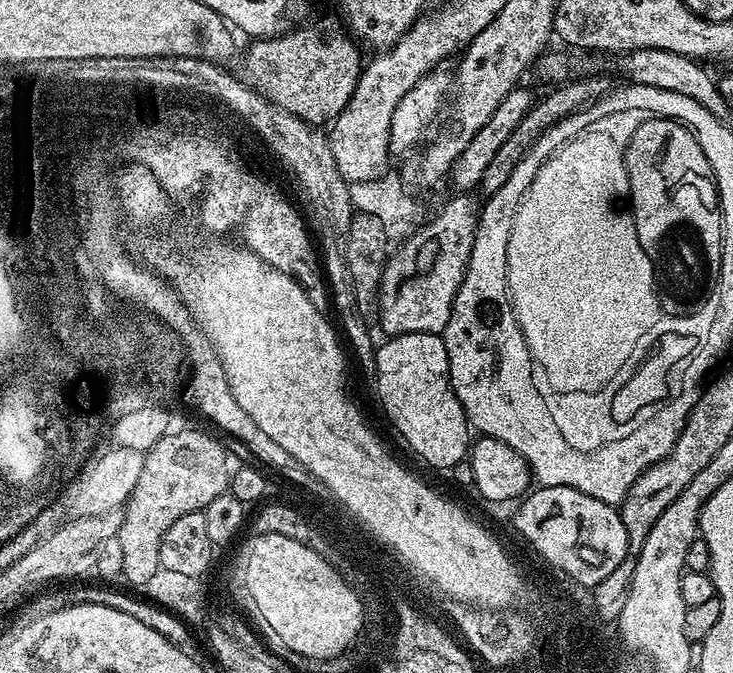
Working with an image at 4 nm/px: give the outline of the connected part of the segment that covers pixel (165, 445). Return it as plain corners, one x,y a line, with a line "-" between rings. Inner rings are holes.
176,432
164,435
161,440
146,452
142,475
138,477
138,486
134,486
132,496
123,509
124,521
121,524
118,539
122,546
123,579
128,579
135,586
141,586
160,569
160,551
162,534
182,518
182,514
199,512
207,504
214,502
230,488
230,467
224,448
212,436
204,432

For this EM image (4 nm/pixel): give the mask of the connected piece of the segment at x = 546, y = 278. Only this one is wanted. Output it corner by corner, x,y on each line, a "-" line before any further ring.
589,130
575,142
565,145
551,156
547,163
538,170
530,190
521,194
516,200
516,208
512,208
512,216
508,216
508,244
504,244
504,260
512,264
512,296
516,296
516,312
520,312
520,324
524,324
524,332
528,332
528,344
532,344
532,352
544,360
544,368
556,376
556,384
560,388
596,388
596,384
604,384
620,364
624,364
624,356
632,352
632,344
640,340
640,332
652,324
653,300
652,281
648,280
648,257
650,254
638,241
636,223
633,220
631,209
625,205
628,194
628,168
624,164
624,148
616,145
614,137
600,130

